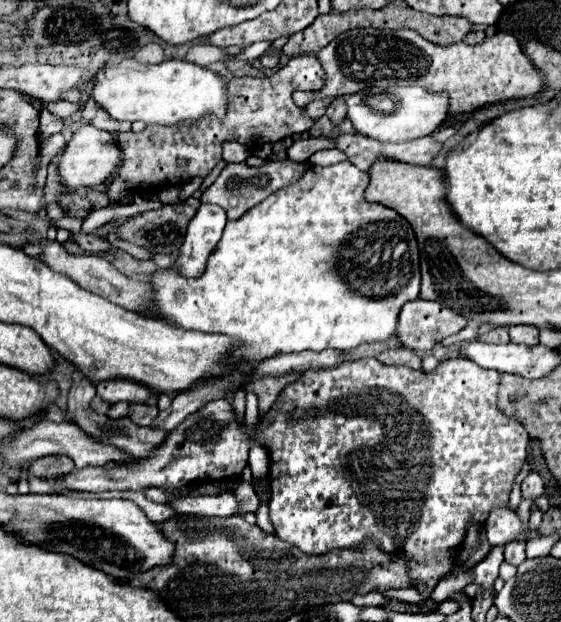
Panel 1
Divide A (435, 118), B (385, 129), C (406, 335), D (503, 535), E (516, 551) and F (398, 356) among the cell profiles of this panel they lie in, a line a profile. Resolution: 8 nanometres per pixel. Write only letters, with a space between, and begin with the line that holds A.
A B
C
D
E
F

